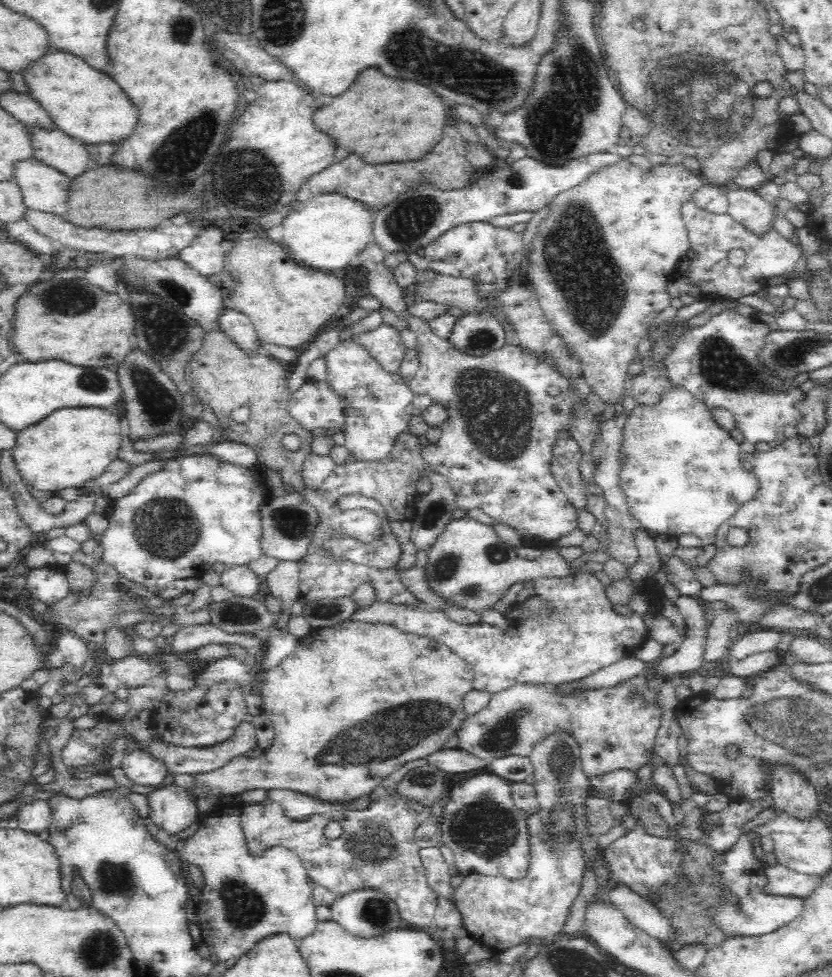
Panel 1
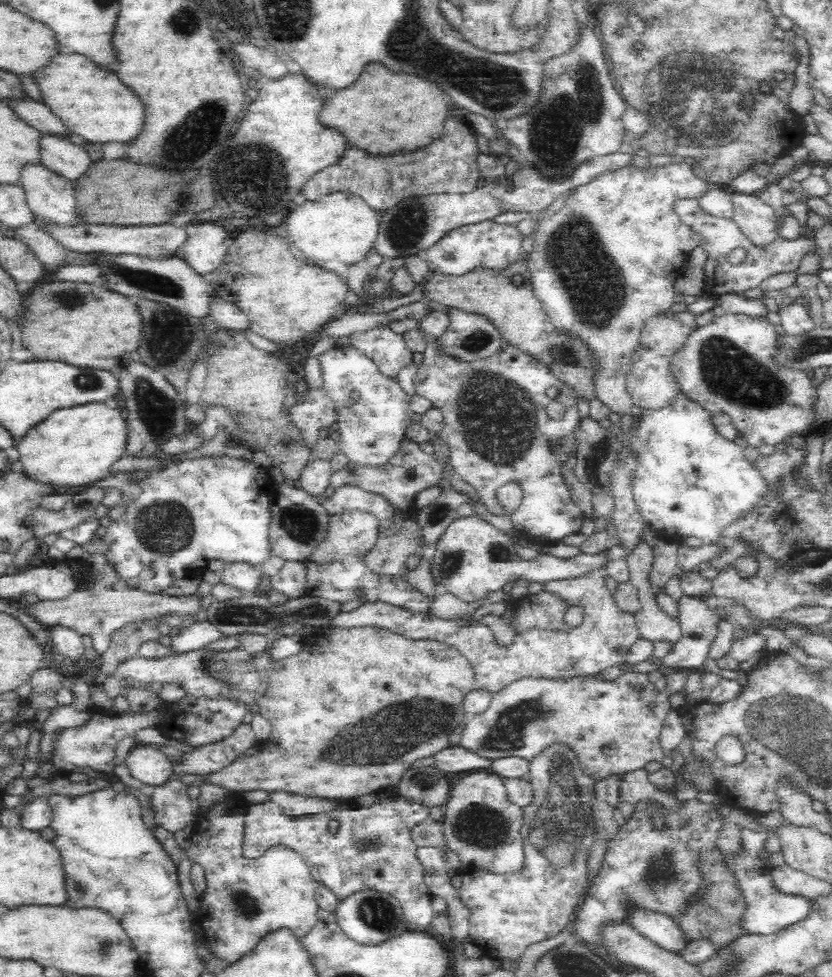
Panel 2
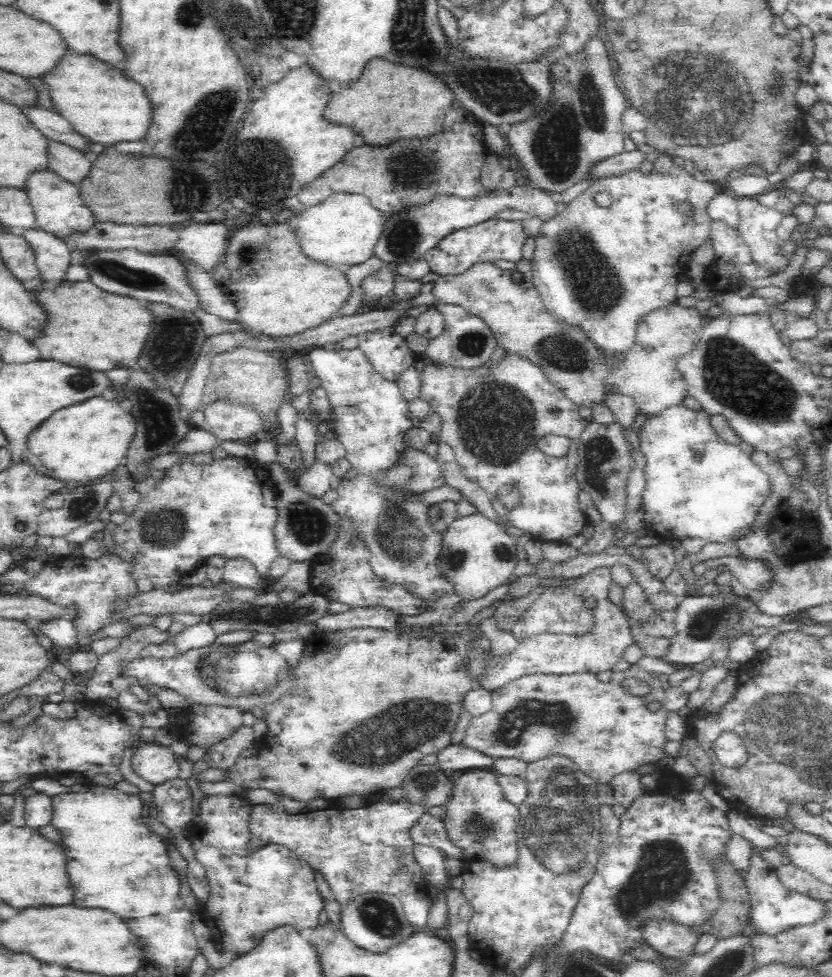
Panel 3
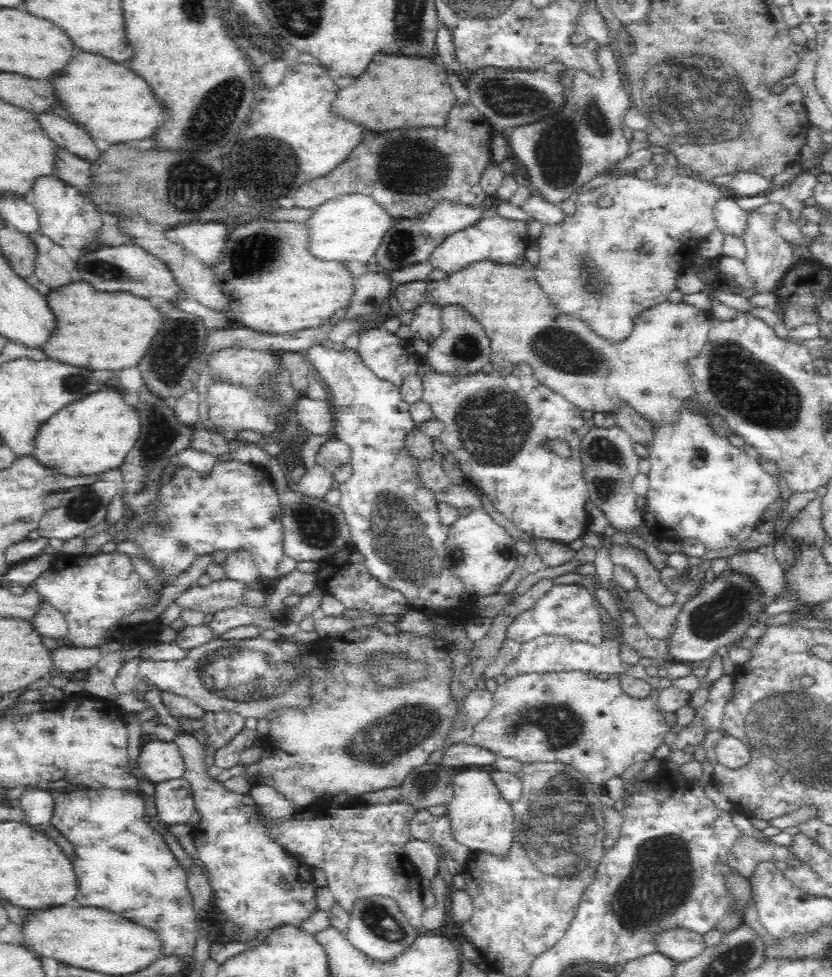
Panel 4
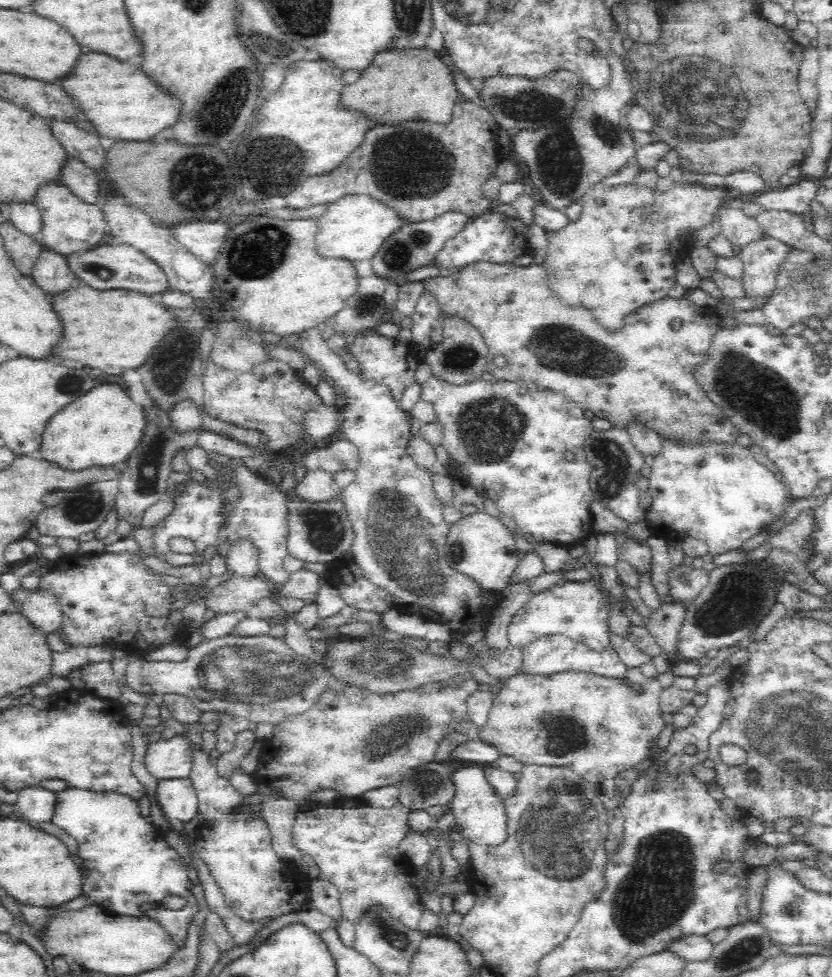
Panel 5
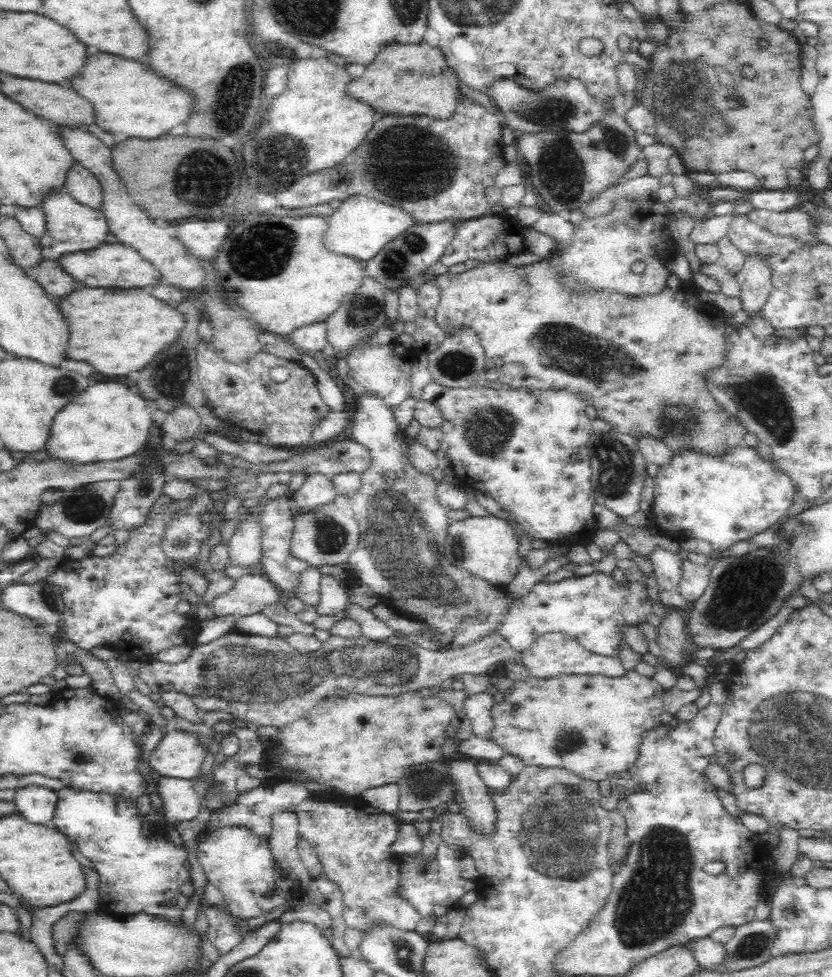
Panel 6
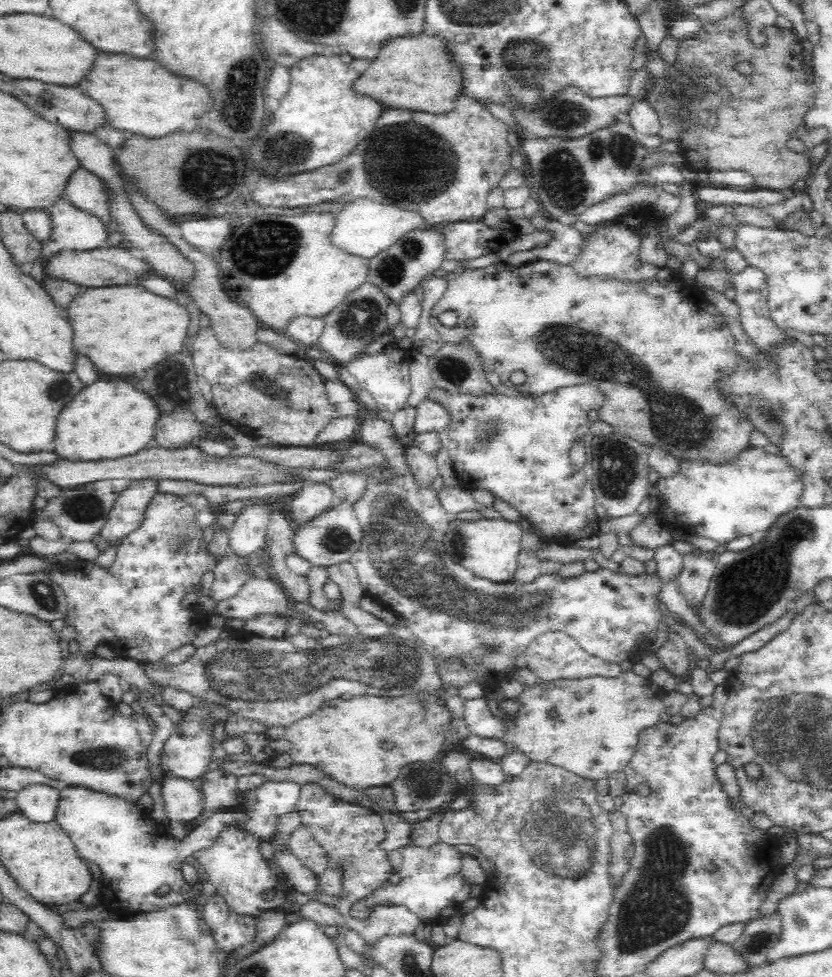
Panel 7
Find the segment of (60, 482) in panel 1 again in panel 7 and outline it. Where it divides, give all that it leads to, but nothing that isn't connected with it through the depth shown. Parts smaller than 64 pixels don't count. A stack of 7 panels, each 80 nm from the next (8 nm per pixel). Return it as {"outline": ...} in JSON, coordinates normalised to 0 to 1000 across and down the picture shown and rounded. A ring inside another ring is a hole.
{"outline":[[[115,389],[79,414],[67,427],[64,462],[72,470],[96,473],[143,470],[175,459],[186,444],[189,415],[147,389]]]}

